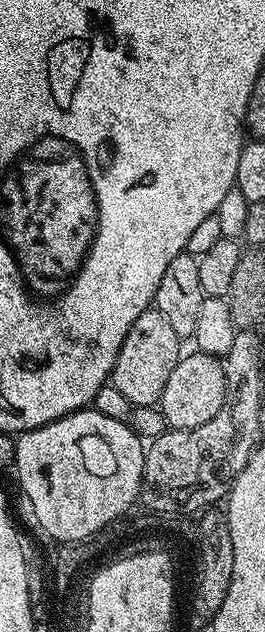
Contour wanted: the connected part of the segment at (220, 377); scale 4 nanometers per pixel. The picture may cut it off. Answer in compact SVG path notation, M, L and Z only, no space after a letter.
M187 352L178 358L176 367L172 367L172 375L168 375L168 383L164 383L162 397L157 403L170 429L200 427L216 416L216 411L220 411L226 402L228 390L225 364L211 353L193 352Z

